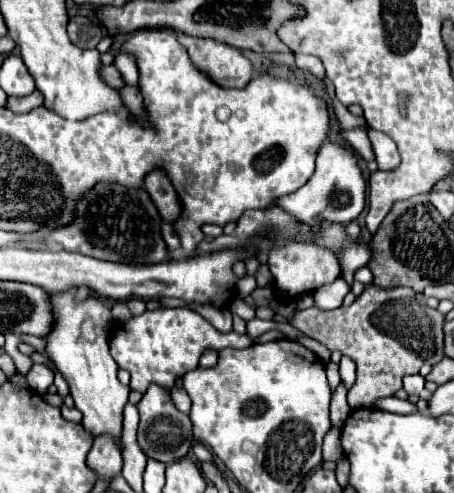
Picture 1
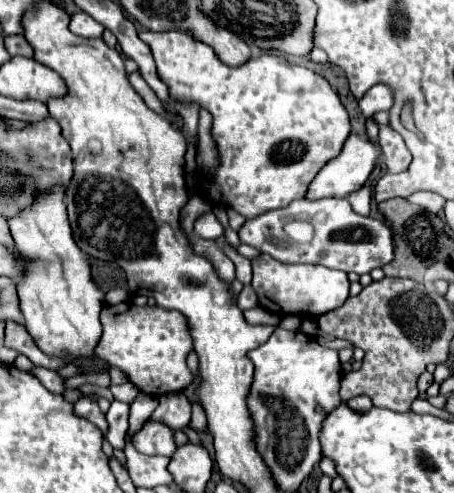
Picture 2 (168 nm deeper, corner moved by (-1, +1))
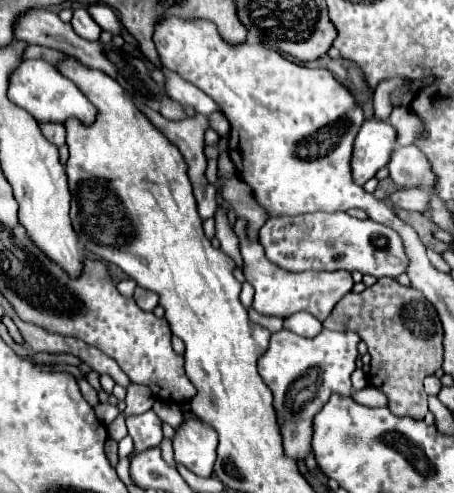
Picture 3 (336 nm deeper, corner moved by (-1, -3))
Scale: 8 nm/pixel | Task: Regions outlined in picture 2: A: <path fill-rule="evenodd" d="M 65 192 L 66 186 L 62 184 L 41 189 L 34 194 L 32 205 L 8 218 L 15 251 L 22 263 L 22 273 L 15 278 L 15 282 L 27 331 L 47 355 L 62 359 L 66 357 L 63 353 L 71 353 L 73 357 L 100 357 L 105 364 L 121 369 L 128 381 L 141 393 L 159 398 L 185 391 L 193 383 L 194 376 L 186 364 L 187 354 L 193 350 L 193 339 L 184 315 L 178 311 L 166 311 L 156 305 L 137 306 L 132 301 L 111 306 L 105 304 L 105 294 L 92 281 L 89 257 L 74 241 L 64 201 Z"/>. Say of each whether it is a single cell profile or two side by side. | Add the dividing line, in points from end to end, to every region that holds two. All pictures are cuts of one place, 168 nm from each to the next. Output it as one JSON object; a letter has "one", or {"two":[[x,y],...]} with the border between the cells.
{"A":{"two":[[104,303],[99,314],[101,334],[93,350],[94,356]]}}

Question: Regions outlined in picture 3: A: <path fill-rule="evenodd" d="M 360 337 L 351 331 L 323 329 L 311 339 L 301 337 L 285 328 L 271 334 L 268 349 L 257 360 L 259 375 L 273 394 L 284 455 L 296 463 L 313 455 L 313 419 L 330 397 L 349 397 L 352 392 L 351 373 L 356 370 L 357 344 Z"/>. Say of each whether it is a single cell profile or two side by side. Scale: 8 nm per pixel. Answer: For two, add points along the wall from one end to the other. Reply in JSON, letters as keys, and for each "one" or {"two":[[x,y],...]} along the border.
{"A":"one"}

